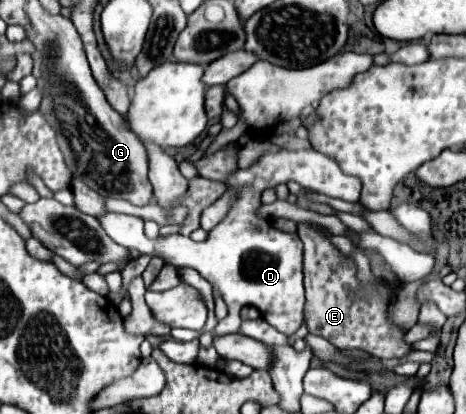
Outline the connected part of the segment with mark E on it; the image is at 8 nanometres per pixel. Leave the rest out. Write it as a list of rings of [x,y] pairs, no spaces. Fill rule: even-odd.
[[[299,222],[299,238],[305,244],[303,254],[303,272],[305,272],[305,320],[311,334],[323,336],[333,346],[355,346],[369,352],[375,358],[401,358],[411,352],[411,346],[403,344],[403,330],[387,322],[387,306],[379,296],[369,290],[367,302],[353,302],[349,296],[357,288],[355,264],[351,258],[341,260],[339,250],[319,234],[307,222]]]

